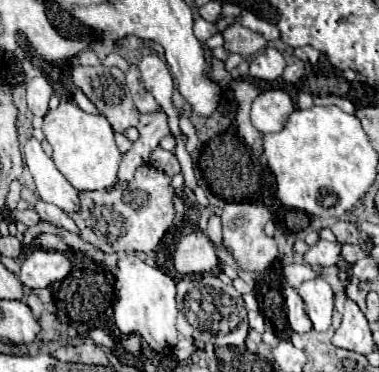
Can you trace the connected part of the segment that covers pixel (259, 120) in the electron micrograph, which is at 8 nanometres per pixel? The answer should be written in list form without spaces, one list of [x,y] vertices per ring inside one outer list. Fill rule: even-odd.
[[[274,89],[274,91],[264,91],[254,99],[250,119],[260,133],[276,133],[284,127],[284,121],[292,111],[294,103],[290,95]]]

